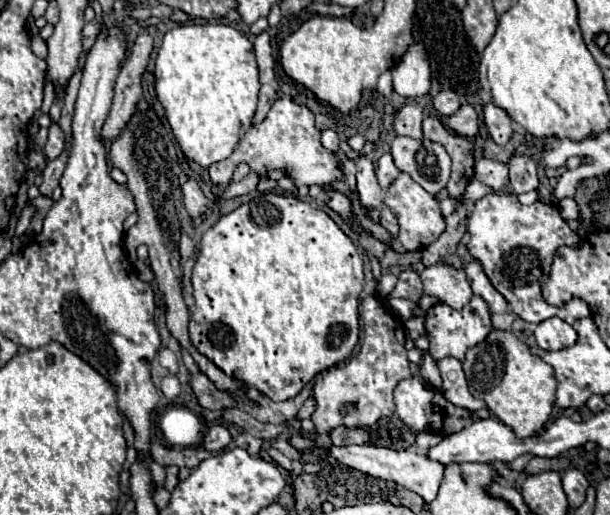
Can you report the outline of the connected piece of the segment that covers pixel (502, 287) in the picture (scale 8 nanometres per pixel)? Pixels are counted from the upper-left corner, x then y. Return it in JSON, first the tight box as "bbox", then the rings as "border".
{"bbox":[468,191,590,323],"border":[[[492,191],[478,199],[468,213],[468,253],[482,265],[486,277],[498,293],[510,303],[510,309],[526,323],[540,323],[550,317],[560,317],[566,323],[574,323],[582,317],[590,317],[590,309],[584,301],[568,301],[564,307],[552,307],[542,301],[542,281],[546,281],[554,249],[560,245],[578,245],[580,237],[568,227],[560,217],[556,205],[546,205],[536,201],[532,205],[522,205],[514,193]]]}

